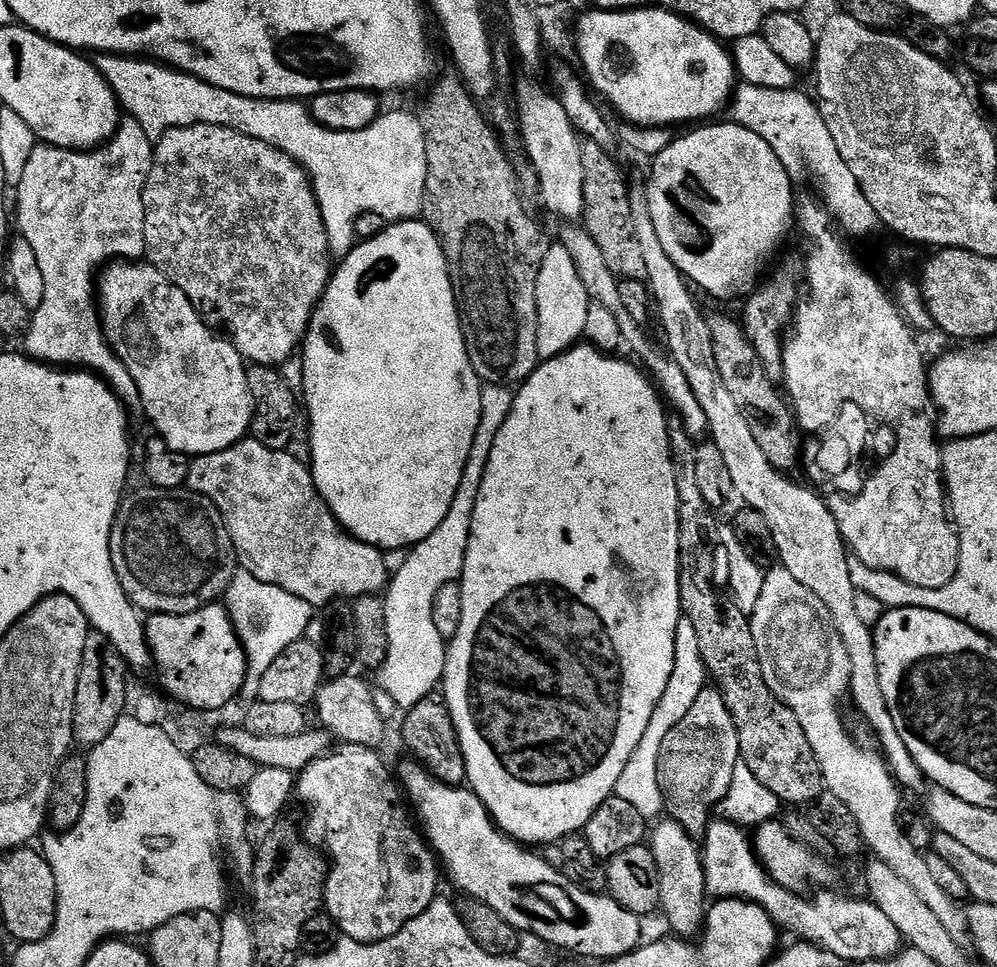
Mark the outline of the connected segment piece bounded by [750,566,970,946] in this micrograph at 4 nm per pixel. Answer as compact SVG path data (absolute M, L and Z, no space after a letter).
M773 566L765 571L764 581L762 582L762 594L758 597L758 606L754 606L754 610L750 614L750 623L752 625L752 633L754 634L754 646L758 646L758 662L762 666L762 678L766 678L766 686L770 686L770 690L777 700L782 701L790 710L794 710L794 718L798 718L798 723L801 724L802 730L806 733L806 739L810 741L810 750L814 750L814 758L818 758L818 766L822 770L825 789L832 792L834 798L840 799L850 809L850 814L854 814L854 822L858 822L858 830L864 839L864 848L867 851L872 851L871 855L875 859L881 860L886 866L890 866L890 870L894 870L894 874L898 874L898 878L903 878L918 893L918 898L922 898L922 902L926 902L926 906L930 906L930 910L937 915L938 922L942 922L942 926L946 926L946 931L949 932L950 938L954 938L962 946L967 945L970 937L968 934L968 914L965 905L959 899L951 897L946 890L942 890L942 886L938 886L938 881L930 874L930 866L926 866L924 861L925 853L918 851L914 846L914 842L910 842L907 831L902 827L902 820L900 824L900 794L902 794L900 784L892 777L892 772L888 769L888 765L885 764L883 755L879 751L873 750L871 752L870 749L863 748L848 733L848 728L844 725L844 716L840 713L840 699L843 696L845 699L851 689L850 654L846 652L846 645L842 642L842 634L838 634L838 630L830 616L830 610L826 610L826 605L822 602L822 598L818 598L818 594L814 594L814 590L806 590L806 586L802 586L802 582L798 582L798 578L794 578L794 574L790 574L790 570L786 570L782 566Z

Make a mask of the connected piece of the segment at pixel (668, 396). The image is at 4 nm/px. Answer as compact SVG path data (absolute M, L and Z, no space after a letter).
M568 222L563 227L564 229L558 236L558 243L566 246L566 251L570 253L570 258L578 269L578 278L582 278L582 286L586 286L589 301L606 306L606 310L610 310L610 314L614 314L614 318L618 318L618 326L622 326L622 338L626 348L633 352L631 355L646 369L647 375L654 381L661 397L667 401L671 409L673 406L677 411L675 413L682 422L686 434L690 434L697 442L703 441L708 436L706 413L702 410L698 398L695 397L694 390L690 390L690 382L687 381L686 374L678 367L678 362L674 362L668 355L665 345L658 340L657 342L651 340L647 332L649 329L634 322L634 318L630 318L626 305L618 294L620 280L614 274L614 270L610 270L606 257L602 255L601 248L595 244L594 238L590 238L590 234L579 223Z

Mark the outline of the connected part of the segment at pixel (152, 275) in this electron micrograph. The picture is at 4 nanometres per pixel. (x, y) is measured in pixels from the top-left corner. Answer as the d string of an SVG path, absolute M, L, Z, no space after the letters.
M117 260L109 263L98 276L98 307L104 336L117 358L130 370L134 382L138 382L142 412L156 427L155 435L190 458L226 450L249 435L254 405L244 357L231 340L211 332L209 321L166 274L147 262Z

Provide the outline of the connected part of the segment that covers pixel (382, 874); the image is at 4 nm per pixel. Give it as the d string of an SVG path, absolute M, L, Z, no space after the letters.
M340 744L337 749L337 752L335 749L318 758L297 775L294 796L297 801L312 807L308 812L308 825L302 828L304 839L309 844L322 846L331 861L324 887L323 911L328 913L347 939L376 944L398 934L406 922L418 918L418 914L422 914L422 910L438 898L436 887L440 884L440 876L442 880L442 872L436 853L426 843L406 807L397 777L388 773L379 751L353 744Z

